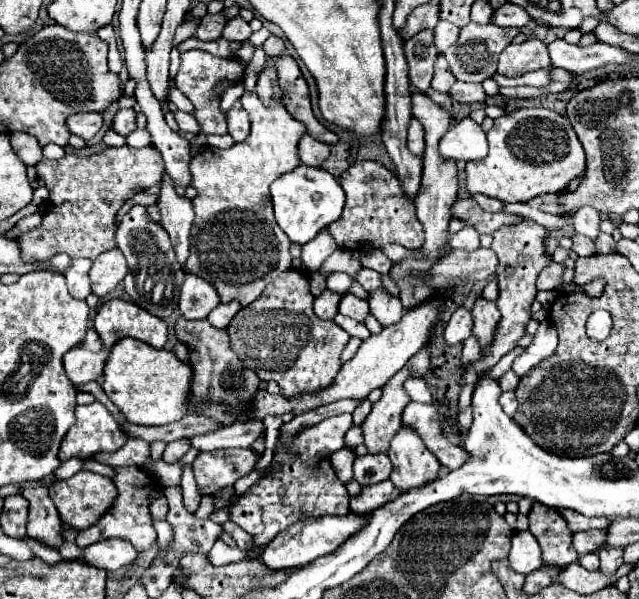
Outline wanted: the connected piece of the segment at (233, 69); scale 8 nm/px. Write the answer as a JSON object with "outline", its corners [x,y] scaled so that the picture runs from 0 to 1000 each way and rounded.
{"outline":[[[316,83],[285,87],[282,100],[285,100],[285,107],[282,107],[282,117],[279,117],[272,137],[275,137],[275,147],[285,150],[294,160],[294,167],[304,174],[304,194],[316,210],[316,224],[357,224],[354,187],[347,187],[347,180],[344,180],[344,167],[335,167],[335,140],[341,140],[344,134],[357,134],[363,140],[376,137],[382,127],[379,107],[369,100],[369,93],[344,97],[344,93],[316,87]]]}

